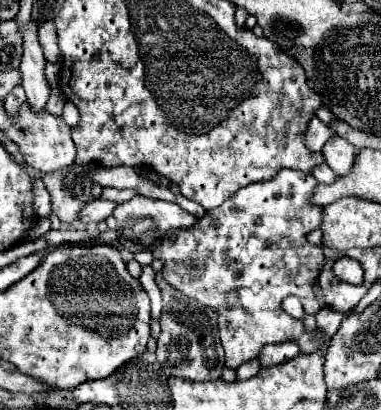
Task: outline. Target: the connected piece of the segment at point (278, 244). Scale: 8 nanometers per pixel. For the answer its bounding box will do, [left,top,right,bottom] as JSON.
[153,169,328,369]

